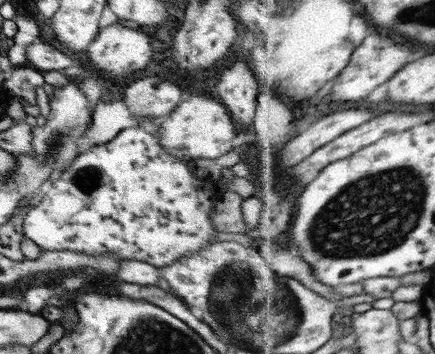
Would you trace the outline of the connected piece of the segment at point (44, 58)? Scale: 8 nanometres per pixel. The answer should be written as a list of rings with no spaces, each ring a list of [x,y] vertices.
[[[35,41],[25,48],[25,57],[28,65],[40,72],[63,71],[71,67],[71,61],[65,53],[44,42]]]

